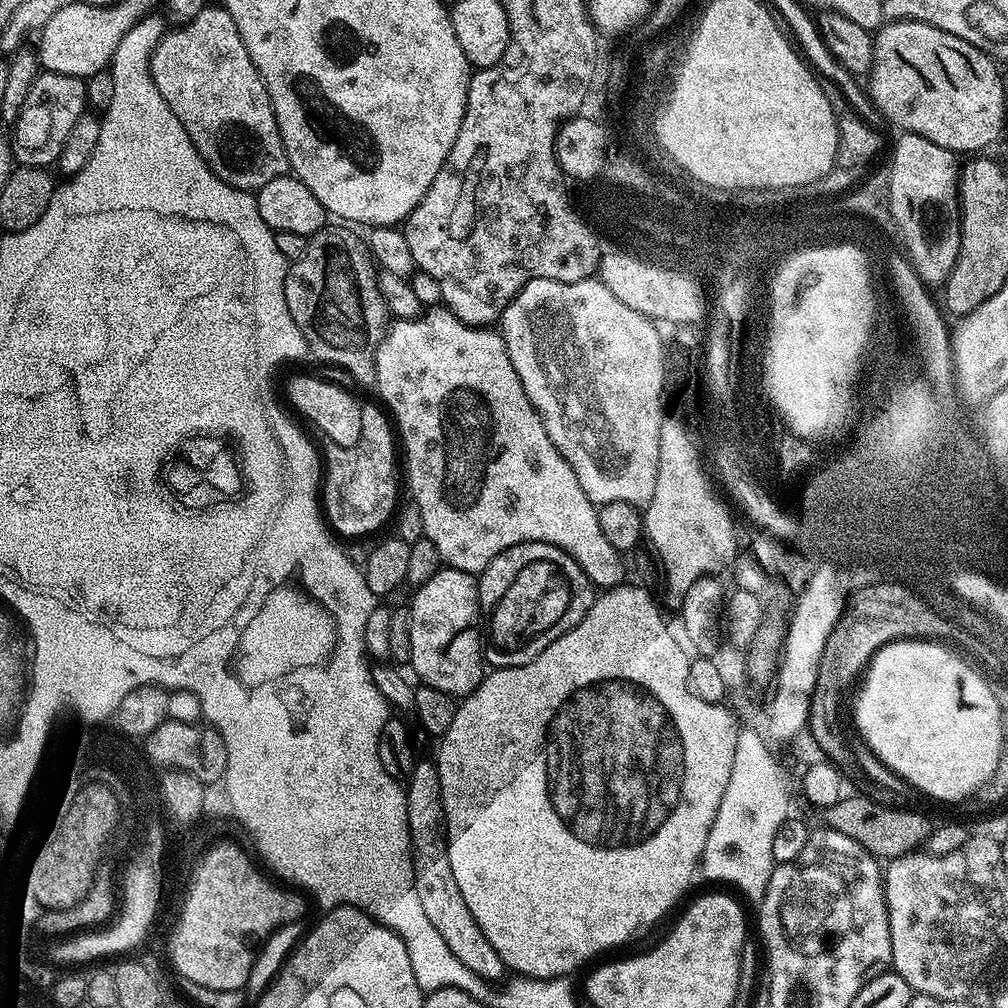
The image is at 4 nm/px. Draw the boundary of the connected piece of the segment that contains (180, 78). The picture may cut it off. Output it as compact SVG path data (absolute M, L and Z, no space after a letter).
M206 6L188 24L179 25L160 39L160 45L152 52L152 77L158 94L174 110L174 118L182 122L182 130L190 134L190 142L202 154L206 166L222 182L252 192L266 186L273 178L289 175L288 155L274 118L270 94L234 26L234 18L223 6Z

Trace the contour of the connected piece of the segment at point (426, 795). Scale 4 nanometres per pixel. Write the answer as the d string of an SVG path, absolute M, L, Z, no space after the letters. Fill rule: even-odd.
M417 759L413 763L412 771L406 780L404 797L406 798L408 833L412 839L412 869L416 879L415 887L418 890L418 902L422 902L422 910L426 913L426 918L430 918L434 930L438 930L446 946L450 946L450 954L454 954L454 958L458 958L458 962L462 962L466 970L474 970L478 978L489 982L503 981L506 969L502 958L498 958L498 950L494 950L486 934L482 934L482 926L474 922L474 914L470 914L466 901L462 899L462 890L458 890L454 870L450 870L442 790L435 763L431 759Z

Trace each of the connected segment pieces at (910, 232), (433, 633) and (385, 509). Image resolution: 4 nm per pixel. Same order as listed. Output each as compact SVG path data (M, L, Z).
M906 132L895 137L894 143L897 146L896 153L896 169L895 176L893 176L892 183L892 203L895 204L895 212L896 216L899 216L900 224L903 224L904 233L908 236L908 242L912 245L912 257L914 260L911 265L915 269L915 273L917 276L924 281L924 283L928 286L943 286L946 281L948 281L949 274L954 270L954 266L958 262L958 256L960 254L960 247L962 246L962 230L960 229L960 218L962 215L962 209L960 206L960 180L962 173L962 164L956 160L958 159L957 153L951 152L950 150L946 150L942 146L938 146L934 142L930 142L926 138L922 138L918 134L914 134L913 132Z
M441 567L430 582L415 589L410 603L410 667L421 676L423 683L437 688L453 698L468 696L486 675L482 655L482 621L480 590L471 572Z
M364 402L361 403L360 409L362 410L362 434L354 447L343 448L332 440L324 440L322 444L322 512L331 531L352 536L348 538L368 538L371 532L378 531L388 519L391 521L398 508L398 499L396 500L398 440L394 435L393 421L383 407L375 408L374 405Z

